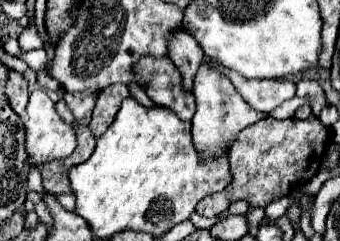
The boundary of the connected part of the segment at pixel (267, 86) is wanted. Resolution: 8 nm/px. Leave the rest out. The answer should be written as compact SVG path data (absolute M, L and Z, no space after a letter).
M213 64L219 72L229 76L237 88L237 92L249 102L255 110L261 112L271 112L285 100L291 100L295 96L295 82L291 80L247 80L241 78L241 74L221 68Z

